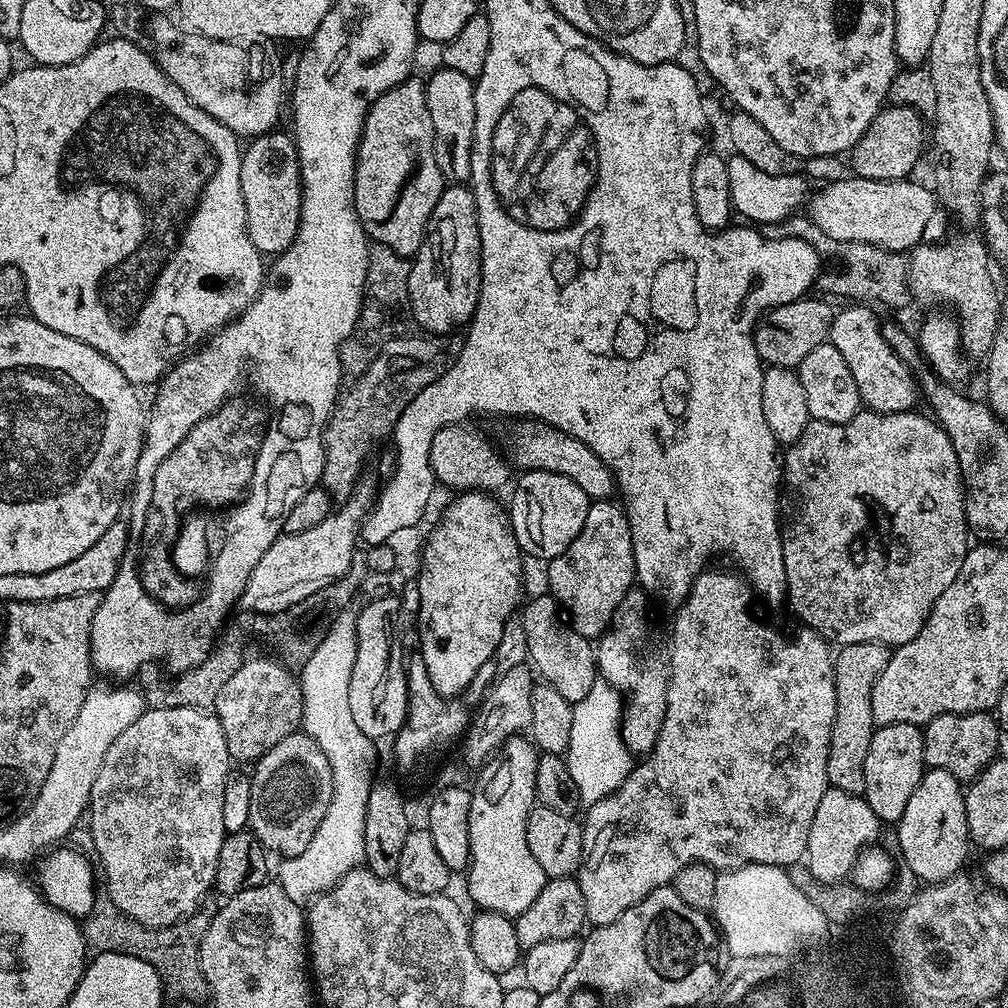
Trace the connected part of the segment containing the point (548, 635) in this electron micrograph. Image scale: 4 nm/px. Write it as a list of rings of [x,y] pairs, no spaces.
[[[549,593],[532,599],[521,611],[520,619],[528,642],[528,657],[531,667],[541,681],[547,682],[566,698],[569,704],[582,702],[590,694],[590,686],[598,679],[596,649],[589,637],[582,636],[572,629],[565,620],[554,596]]]

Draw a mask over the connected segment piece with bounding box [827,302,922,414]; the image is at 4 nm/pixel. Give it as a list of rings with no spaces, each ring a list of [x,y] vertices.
[[[852,302],[835,313],[832,318],[832,325],[828,331],[827,343],[834,346],[834,350],[838,350],[838,354],[842,354],[842,358],[846,358],[846,366],[850,366],[850,375],[854,378],[854,386],[858,386],[858,394],[860,395],[860,403],[865,409],[874,412],[885,412],[886,414],[894,414],[895,412],[911,412],[917,407],[918,401],[921,399],[922,393],[918,387],[917,377],[912,376],[913,369],[902,358],[898,358],[898,354],[894,354],[894,350],[890,350],[890,342],[886,342],[882,320],[879,320],[874,313],[860,302]]]

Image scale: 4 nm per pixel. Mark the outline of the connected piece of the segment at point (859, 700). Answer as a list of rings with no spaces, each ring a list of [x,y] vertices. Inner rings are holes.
[[[878,642],[845,644],[835,653],[836,705],[834,706],[834,726],[830,734],[830,754],[826,766],[828,783],[833,788],[857,794],[864,791],[866,754],[870,750],[872,733],[878,727],[872,713],[872,695],[874,686],[882,670],[886,670],[886,662],[890,662],[891,657],[889,645]]]

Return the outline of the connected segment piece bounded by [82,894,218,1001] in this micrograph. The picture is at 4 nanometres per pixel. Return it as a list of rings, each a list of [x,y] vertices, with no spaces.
[[[100,894],[97,895],[92,912],[83,921],[84,939],[93,953],[121,952],[134,958],[142,958],[142,962],[150,962],[150,966],[158,970],[171,995],[173,992],[178,999],[207,1001],[208,983],[202,974],[200,947],[210,922],[216,917],[217,907],[217,901],[208,898],[193,916],[188,916],[185,920],[179,920],[176,924],[165,928],[151,928],[134,922],[126,914],[122,914],[118,906],[114,906],[114,902],[107,894]]]

